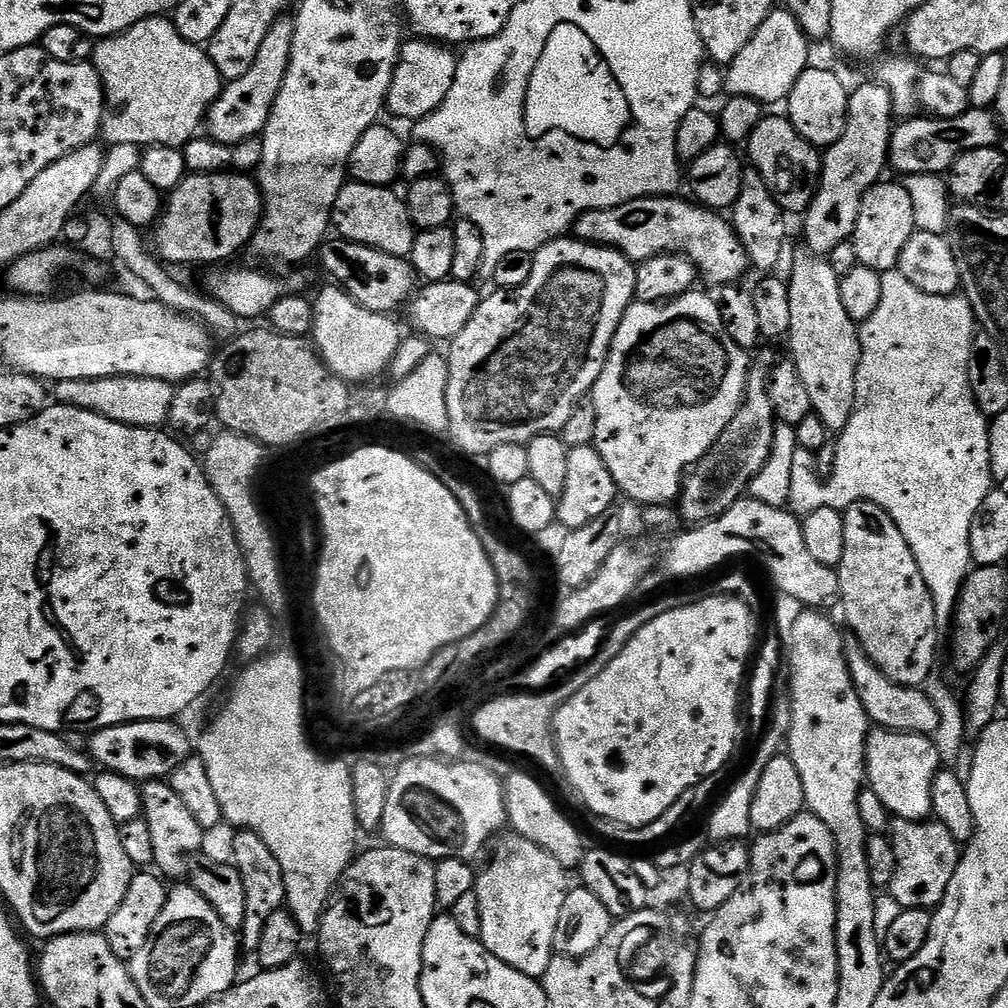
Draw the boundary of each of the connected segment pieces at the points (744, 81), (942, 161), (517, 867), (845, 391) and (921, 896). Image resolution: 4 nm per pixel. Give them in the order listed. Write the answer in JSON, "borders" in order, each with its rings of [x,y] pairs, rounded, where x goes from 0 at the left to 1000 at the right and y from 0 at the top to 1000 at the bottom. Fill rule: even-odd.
{"borders":[[[[767,10],[748,30],[748,38],[732,50],[732,54],[720,64],[718,75],[719,92],[722,95],[748,97],[755,105],[781,100],[788,81],[803,66],[802,48],[804,41],[786,14],[777,10]]],[[[961,106],[950,117],[929,118],[920,113],[897,117],[885,128],[885,140],[881,146],[881,162],[897,175],[928,175],[943,168],[951,155],[962,149],[986,147],[993,141],[994,123],[987,110]]],[[[508,827],[492,841],[488,854],[475,862],[471,886],[478,903],[478,923],[474,930],[486,946],[510,962],[538,970],[552,944],[550,923],[554,907],[565,884],[564,866],[542,843],[530,835]]],[[[797,252],[786,262],[786,278],[781,279],[784,288],[784,327],[780,341],[786,344],[784,356],[792,363],[792,371],[796,371],[796,380],[804,391],[804,403],[808,412],[815,415],[822,430],[831,431],[843,419],[843,411],[849,398],[849,372],[853,358],[853,331],[850,318],[839,312],[835,305],[835,288],[833,275],[821,263],[820,257],[810,252]]],[[[890,813],[883,822],[883,832],[887,839],[889,862],[887,871],[881,876],[880,888],[885,889],[894,897],[896,902],[918,901],[928,903],[933,900],[938,887],[938,879],[942,879],[942,871],[946,871],[946,863],[952,854],[953,838],[938,823],[938,819],[930,817],[928,813],[919,813],[894,813]]]]}

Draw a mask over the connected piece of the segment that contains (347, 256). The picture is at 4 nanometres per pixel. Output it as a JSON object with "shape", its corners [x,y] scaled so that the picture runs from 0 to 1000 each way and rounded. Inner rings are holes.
{"shape":[[[322,237],[315,247],[317,266],[330,283],[340,286],[347,297],[363,304],[363,308],[393,312],[413,293],[415,275],[406,255],[383,252],[383,248],[352,242],[349,238],[329,237]]]}

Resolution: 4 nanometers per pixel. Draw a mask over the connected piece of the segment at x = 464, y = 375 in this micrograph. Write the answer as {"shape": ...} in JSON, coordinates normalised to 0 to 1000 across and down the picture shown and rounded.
{"shape":[[[557,236],[540,242],[528,255],[530,268],[526,268],[526,276],[518,280],[518,284],[503,288],[489,289],[489,294],[481,293],[476,303],[470,308],[466,319],[447,338],[448,346],[442,349],[444,358],[444,382],[442,383],[442,411],[444,412],[444,429],[448,437],[460,448],[468,452],[483,453],[486,446],[503,440],[523,441],[524,438],[535,433],[547,433],[559,430],[565,411],[569,411],[569,403],[580,396],[590,383],[592,375],[597,371],[599,361],[603,358],[603,349],[607,346],[607,336],[621,312],[621,308],[629,300],[631,289],[631,262],[622,258],[609,246],[601,246],[598,242],[585,242],[581,238]]]}

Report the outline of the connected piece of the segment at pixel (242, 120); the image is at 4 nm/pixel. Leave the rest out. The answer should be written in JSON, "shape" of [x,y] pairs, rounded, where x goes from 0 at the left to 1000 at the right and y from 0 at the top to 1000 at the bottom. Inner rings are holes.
{"shape":[[[283,14],[268,26],[264,38],[260,38],[260,50],[252,58],[252,65],[235,79],[225,80],[219,86],[218,95],[206,106],[204,131],[207,136],[227,145],[240,141],[249,135],[258,135],[268,117],[268,109],[280,89],[284,69],[288,65],[288,50],[292,46],[293,19]]]}

